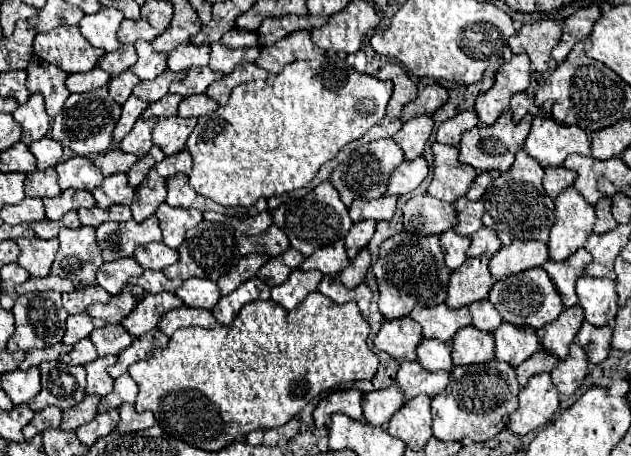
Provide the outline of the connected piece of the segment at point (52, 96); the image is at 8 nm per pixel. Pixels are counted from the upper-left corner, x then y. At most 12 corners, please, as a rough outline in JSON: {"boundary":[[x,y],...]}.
{"boundary":[[30,61],[28,91],[44,95],[54,119],[70,95],[68,73],[52,63]]}

